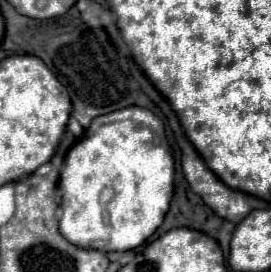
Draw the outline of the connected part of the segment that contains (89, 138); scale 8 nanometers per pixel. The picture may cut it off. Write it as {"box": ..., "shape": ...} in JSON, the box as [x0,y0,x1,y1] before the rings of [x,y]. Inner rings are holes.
{"box":[60,107,174,251],"shape":[[[126,107],[126,109],[118,109],[114,113],[106,113],[102,117],[96,117],[92,121],[92,125],[86,129],[86,133],[78,139],[76,143],[69,149],[61,171],[60,171],[60,193],[62,193],[62,219],[60,219],[60,233],[74,245],[82,247],[82,249],[98,249],[98,251],[130,251],[140,247],[142,243],[146,243],[154,231],[162,225],[164,215],[170,207],[170,199],[172,199],[172,191],[174,191],[174,153],[172,147],[168,145],[166,139],[166,131],[164,131],[164,123],[150,111],[144,107]]]}

